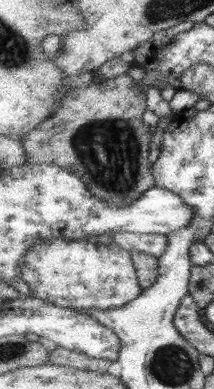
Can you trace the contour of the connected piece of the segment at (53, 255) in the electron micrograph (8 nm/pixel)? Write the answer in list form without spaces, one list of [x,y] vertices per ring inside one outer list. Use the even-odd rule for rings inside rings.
[[[66,239],[46,240],[36,243],[22,259],[20,278],[29,286],[32,295],[60,307],[82,309],[116,309],[140,297],[144,288],[139,283],[137,266],[131,251],[117,243],[102,244],[93,240],[72,241]]]

